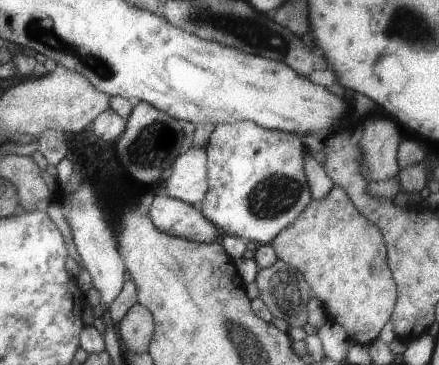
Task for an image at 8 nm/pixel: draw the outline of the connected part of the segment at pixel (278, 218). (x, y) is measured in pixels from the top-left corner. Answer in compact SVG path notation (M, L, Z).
M248 120L217 123L205 152L209 188L199 205L203 207L203 215L207 220L215 223L226 236L240 236L248 242L255 241L259 244L272 243L279 231L294 223L311 202L309 180L303 171L303 155L306 154L306 149L295 133L266 129Z

